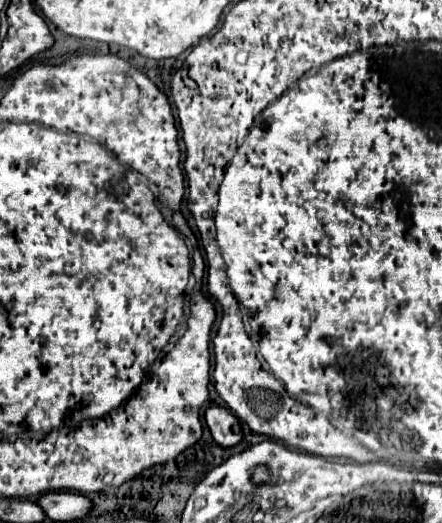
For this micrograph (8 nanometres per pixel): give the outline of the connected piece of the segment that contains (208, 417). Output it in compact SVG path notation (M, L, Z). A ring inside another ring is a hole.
M209 407L205 411L205 421L207 421L207 427L217 445L235 447L237 443L243 441L241 423L231 411L227 411L223 407Z

